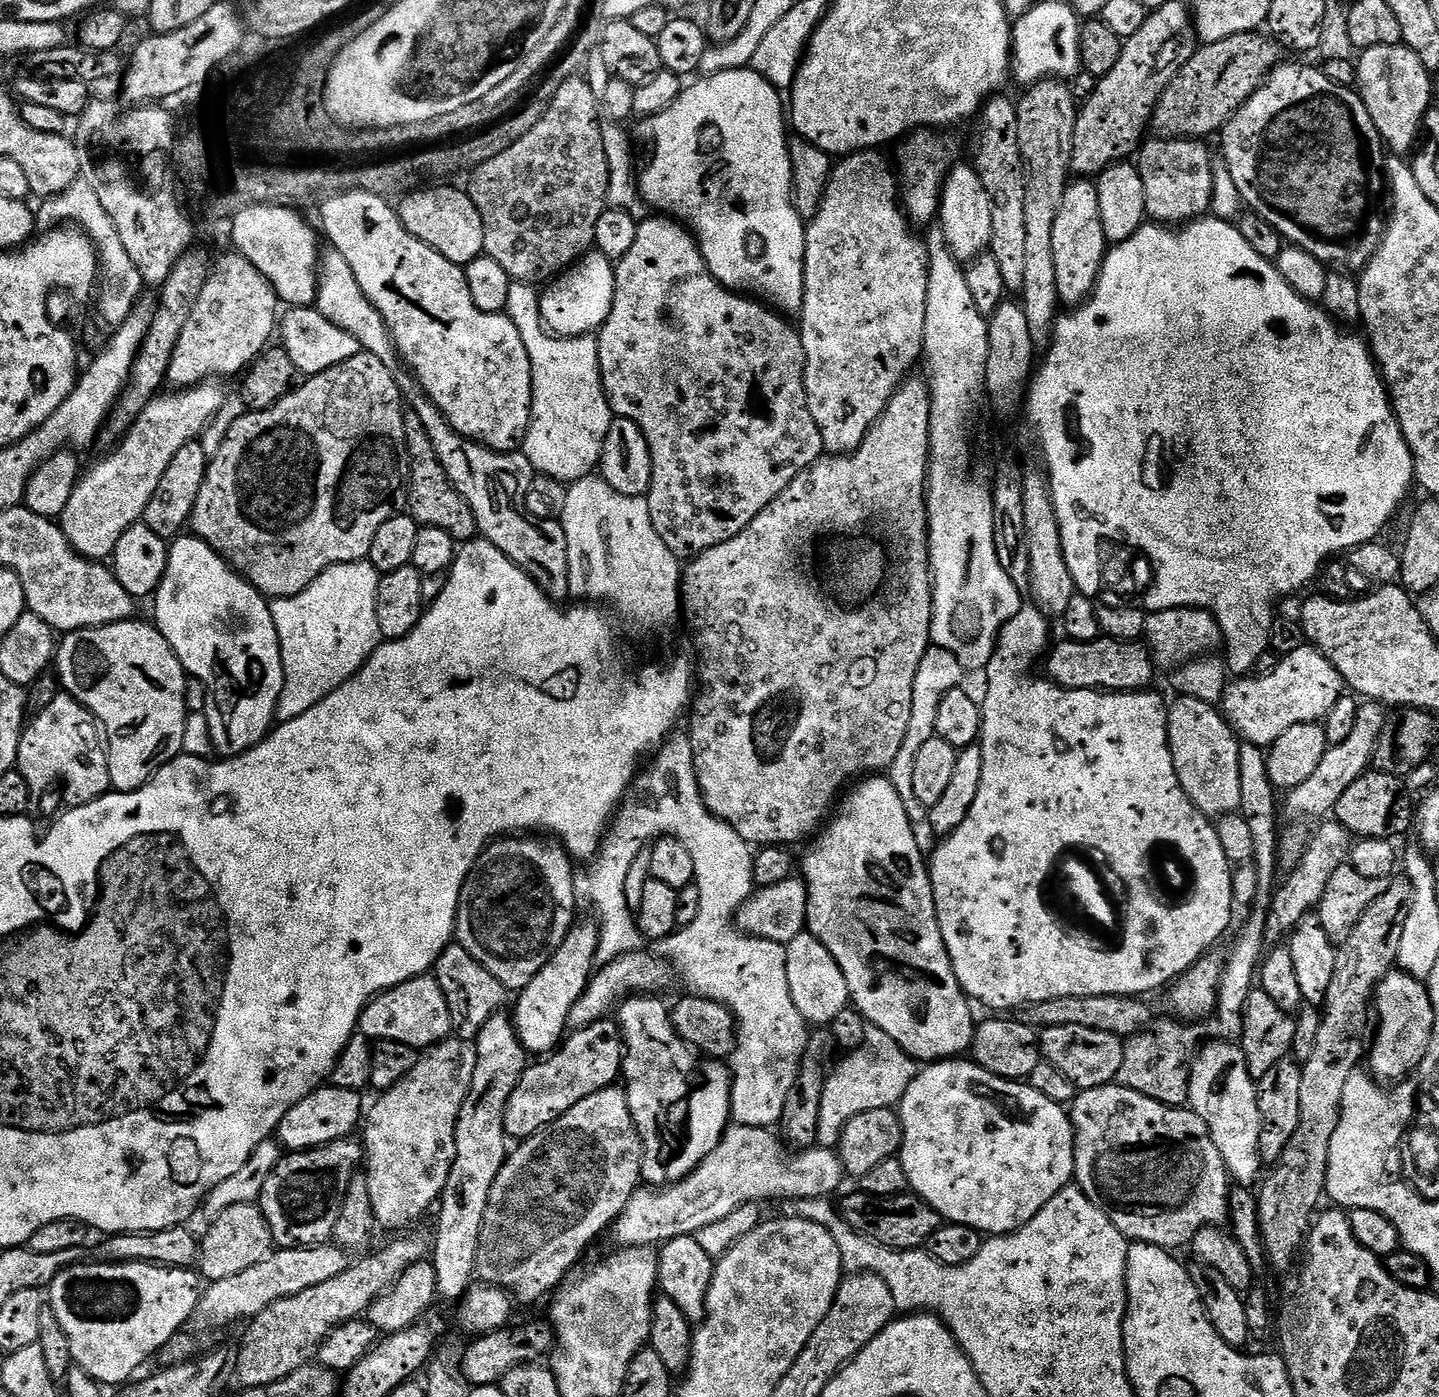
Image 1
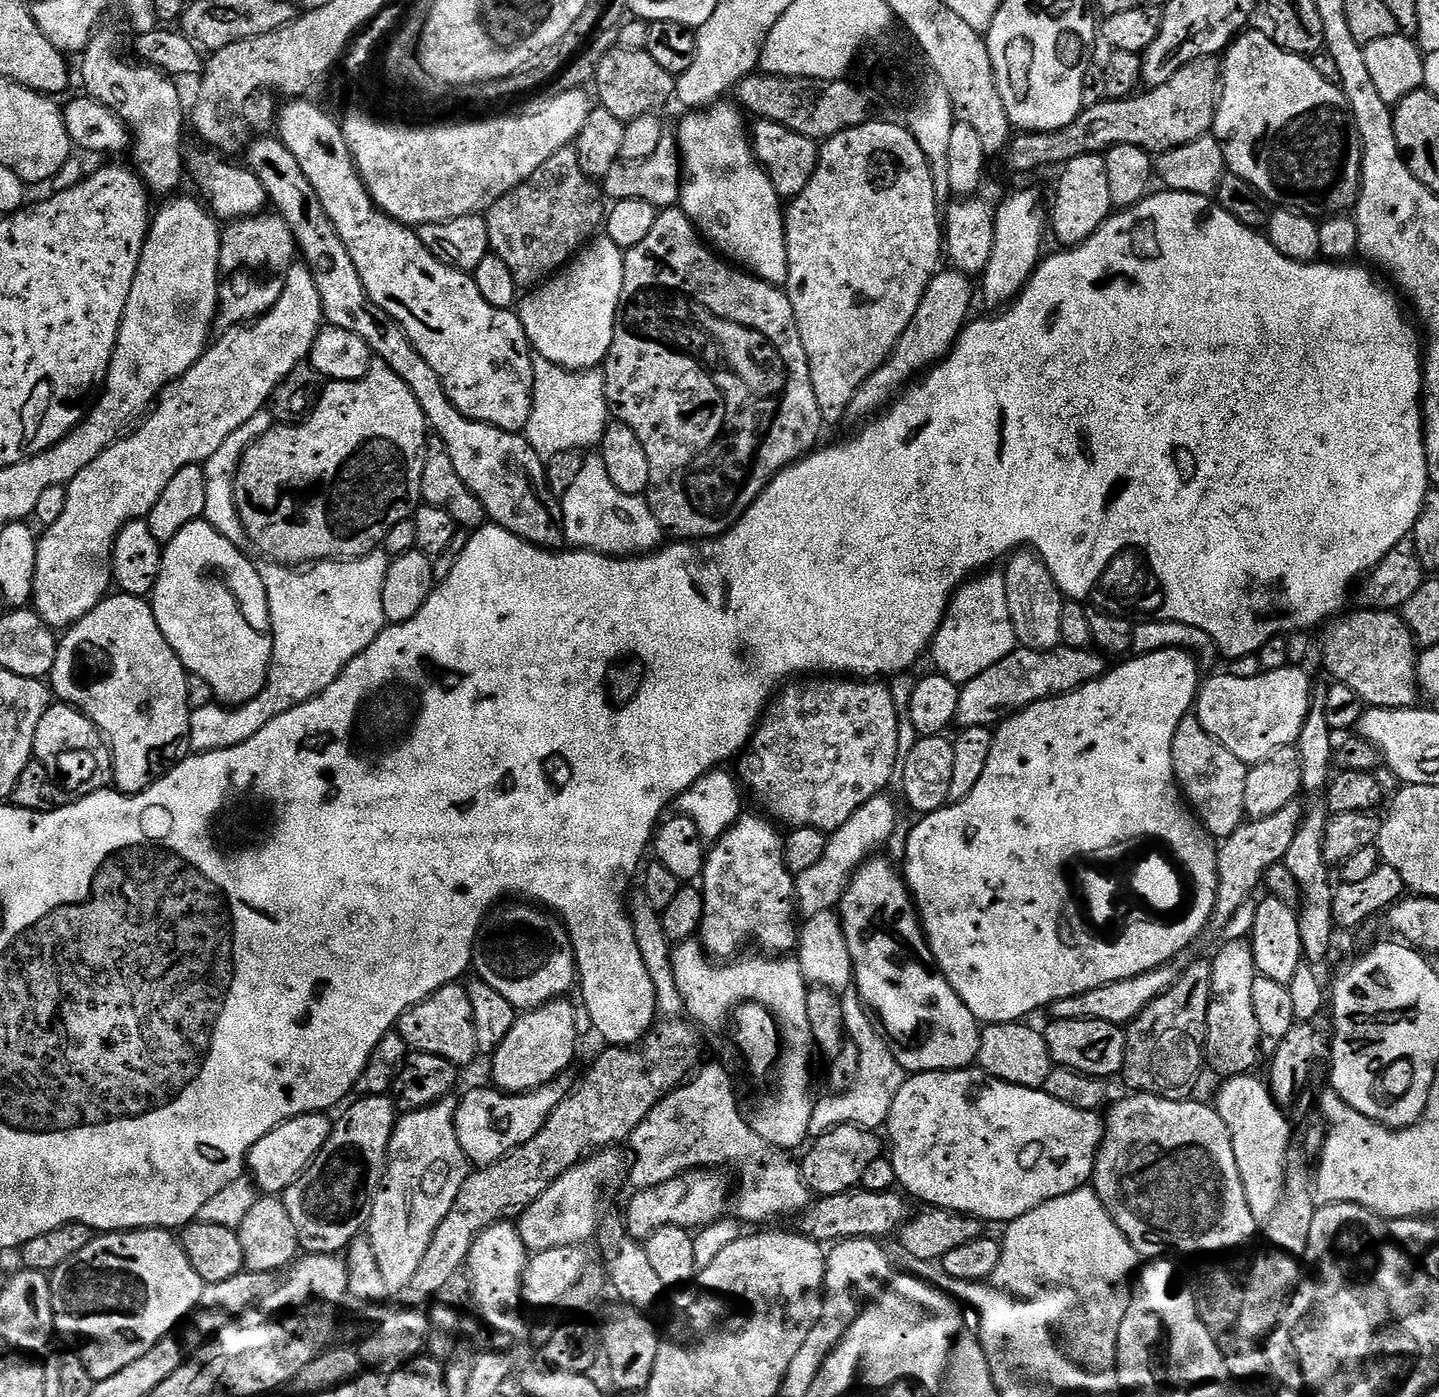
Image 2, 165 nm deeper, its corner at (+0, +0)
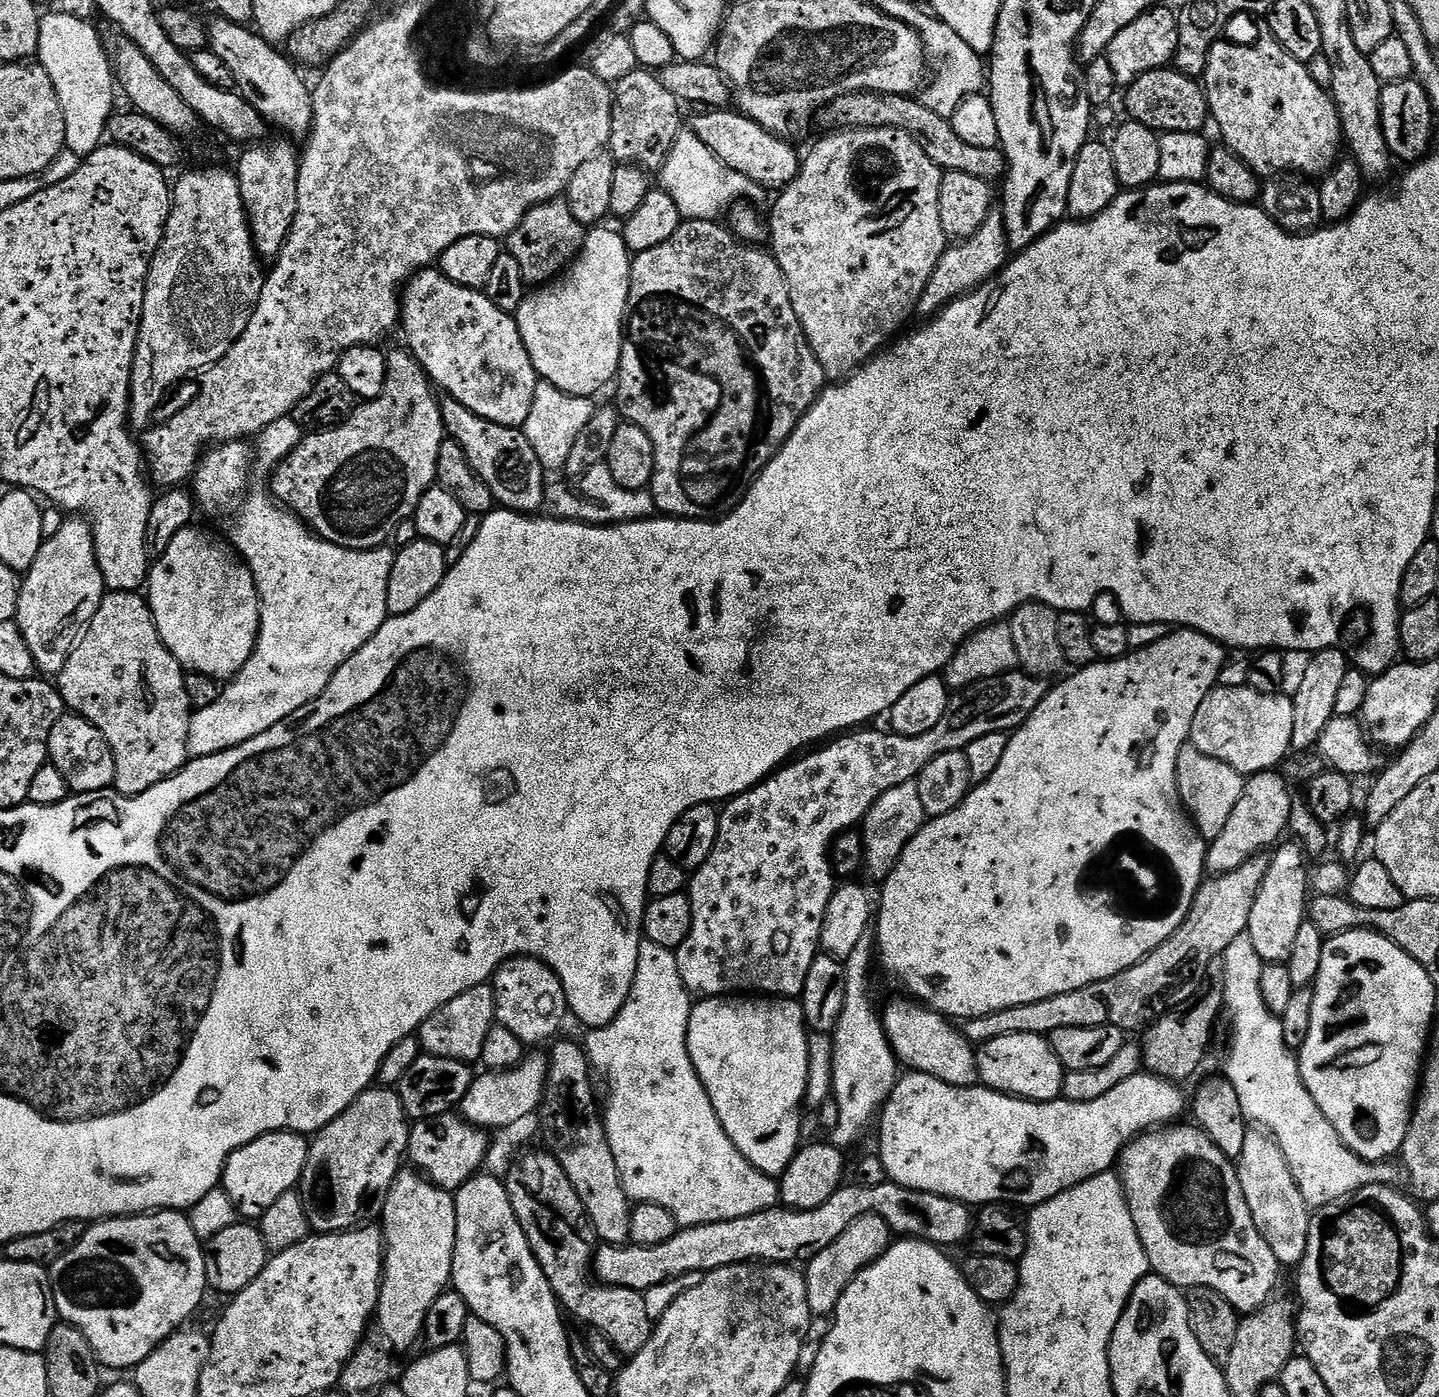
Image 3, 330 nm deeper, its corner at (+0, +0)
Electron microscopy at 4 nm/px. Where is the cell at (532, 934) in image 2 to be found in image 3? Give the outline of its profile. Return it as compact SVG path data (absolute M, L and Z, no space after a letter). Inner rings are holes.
M516 956L500 965L490 983L496 991L496 1023L506 1026L506 1030L511 1030L526 1046L540 1044L543 1040L551 1041L557 1035L555 1032L563 1026L564 1019L569 1019L568 999L562 990L562 982L558 974L554 974L554 970L550 970L550 966L541 960L535 960L532 956Z

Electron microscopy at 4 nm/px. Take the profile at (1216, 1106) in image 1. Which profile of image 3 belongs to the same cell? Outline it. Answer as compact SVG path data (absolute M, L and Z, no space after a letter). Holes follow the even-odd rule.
M1249 1130L1246 1146L1242 1146L1238 1171L1242 1194L1246 1194L1246 1206L1250 1206L1254 1226L1258 1226L1260 1236L1266 1238L1266 1246L1274 1250L1274 1258L1278 1258L1281 1266L1299 1265L1306 1254L1312 1216L1307 1202L1302 1198L1302 1190L1298 1190L1298 1182L1294 1182L1294 1174L1290 1174L1286 1154L1282 1154L1278 1142L1267 1132Z

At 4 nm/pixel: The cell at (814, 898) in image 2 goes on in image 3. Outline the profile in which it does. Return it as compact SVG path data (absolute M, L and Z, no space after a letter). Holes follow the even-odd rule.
M908 780L902 786L894 786L894 790L886 790L874 806L865 814L862 821L864 837L864 866L863 871L876 882L883 882L894 870L902 850L918 834L918 830L926 822L922 810L922 797L918 794L915 780Z

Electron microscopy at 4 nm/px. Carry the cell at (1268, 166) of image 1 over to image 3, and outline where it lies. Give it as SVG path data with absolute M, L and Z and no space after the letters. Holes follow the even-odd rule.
M1271 34L1263 35L1253 44L1218 42L1209 50L1202 84L1206 89L1211 119L1214 124L1216 120L1220 127L1220 136L1224 139L1221 141L1230 151L1238 154L1246 166L1253 168L1257 176L1271 178L1277 174L1299 174L1304 178L1323 178L1341 159L1345 143L1336 103L1329 89L1318 86L1318 82L1310 78L1305 61L1286 54Z

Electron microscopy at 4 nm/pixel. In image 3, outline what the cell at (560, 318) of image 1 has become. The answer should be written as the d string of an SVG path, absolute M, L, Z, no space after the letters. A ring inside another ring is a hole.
M592 226L585 231L584 245L580 248L580 253L576 255L575 260L560 273L554 280L549 280L546 284L541 284L535 289L536 296L532 294L525 295L523 302L518 306L514 314L516 325L522 334L522 342L534 362L534 370L541 381L555 386L558 390L569 392L575 396L595 397L595 392L600 392L604 387L611 385L616 379L616 371L620 369L620 355L624 345L624 329L626 327L626 313L628 310L628 295L630 294L630 274L632 273L633 253L628 251L623 235L608 226Z

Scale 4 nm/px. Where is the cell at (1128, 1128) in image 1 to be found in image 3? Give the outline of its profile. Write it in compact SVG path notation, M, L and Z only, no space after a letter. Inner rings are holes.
M1178 1122L1173 1126L1165 1127L1163 1130L1153 1130L1137 1136L1136 1139L1125 1146L1118 1161L1118 1175L1124 1186L1124 1193L1128 1198L1130 1214L1134 1218L1134 1226L1138 1226L1138 1238L1142 1238L1142 1250L1146 1250L1148 1267L1155 1275L1161 1276L1166 1282L1173 1284L1175 1288L1181 1290L1209 1288L1218 1294L1222 1294L1222 1298L1226 1298L1226 1302L1230 1302L1236 1308L1237 1313L1251 1314L1257 1312L1258 1309L1264 1307L1273 1299L1272 1291L1275 1290L1276 1283L1280 1280L1282 1266L1278 1262L1278 1258L1274 1258L1274 1250L1270 1250L1270 1246L1266 1246L1266 1238L1260 1236L1258 1226L1254 1226L1250 1206L1246 1206L1246 1194L1242 1194L1242 1182L1237 1165L1228 1160L1226 1154L1222 1154L1222 1150L1214 1144L1203 1128L1192 1122L1184 1123Z

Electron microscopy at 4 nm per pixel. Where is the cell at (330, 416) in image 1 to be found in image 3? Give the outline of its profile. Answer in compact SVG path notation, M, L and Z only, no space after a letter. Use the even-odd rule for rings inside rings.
M407 350L401 352L387 353L388 369L386 370L386 386L378 398L363 401L359 406L353 408L351 416L335 428L325 428L313 431L301 439L298 447L276 467L276 471L270 477L270 487L273 496L289 512L295 512L297 518L308 525L316 535L321 536L326 542L343 548L353 548L359 552L366 552L369 548L379 548L387 545L393 539L396 527L404 520L411 520L415 517L416 507L427 488L436 484L436 467L438 466L438 450L442 450L442 442L446 438L444 423L442 422L442 410L438 399L437 389L434 387L424 368L416 360L416 357Z

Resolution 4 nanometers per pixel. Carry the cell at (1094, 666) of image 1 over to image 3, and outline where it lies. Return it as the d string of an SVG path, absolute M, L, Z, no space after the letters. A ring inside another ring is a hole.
M1013 670L1001 676L971 684L969 688L959 689L949 699L946 714L942 714L942 722L938 722L938 726L934 726L934 730L926 730L926 734L898 736L889 734L887 731L884 733L852 730L847 734L837 735L827 746L820 746L809 751L812 752L809 756L801 755L799 758L793 759L773 772L761 784L751 788L749 792L744 792L741 796L735 796L732 800L727 801L720 814L718 842L714 842L714 850L710 850L710 858L706 858L706 862L702 862L702 866L697 872L691 873L690 883L686 889L688 897L692 899L694 922L690 926L690 934L686 938L686 942L682 942L682 946L675 949L675 953L678 958L678 970L682 974L682 982L688 988L689 993L696 998L733 994L767 994L772 998L799 997L800 992L806 986L806 974L810 974L810 962L814 962L814 958L821 951L820 935L822 934L822 922L826 918L826 906L830 906L832 893L838 887L830 855L830 849L832 843L836 841L836 837L842 832L855 829L863 821L870 806L874 806L874 802L878 802L878 798L882 798L882 794L886 794L886 790L894 790L894 786L902 786L908 780L915 780L926 765L934 762L934 758L938 758L938 754L967 749L968 744L974 742L974 738L982 738L982 734L1011 733L1019 728L1027 720L1028 715L1036 709L1038 702L1042 702L1048 689L1049 685L1043 679L1030 676L1023 670Z

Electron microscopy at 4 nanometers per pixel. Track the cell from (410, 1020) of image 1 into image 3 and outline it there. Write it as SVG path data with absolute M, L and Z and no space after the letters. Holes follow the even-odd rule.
M491 983L479 984L466 994L458 994L446 1006L442 1006L426 1022L422 1022L419 1030L420 1047L427 1055L438 1058L460 1060L471 1065L480 1060L482 1046L486 1046L486 1034L490 1034L492 1025L496 1023L496 991Z

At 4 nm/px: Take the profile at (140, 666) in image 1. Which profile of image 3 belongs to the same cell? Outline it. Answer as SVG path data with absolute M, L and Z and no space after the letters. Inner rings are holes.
M108 592L104 601L98 606L94 618L84 629L79 640L76 641L75 648L68 655L68 661L62 666L58 677L58 687L60 696L64 700L64 707L69 713L78 715L84 720L89 720L97 730L106 738L110 750L114 754L114 766L116 767L115 791L122 796L137 796L146 790L150 790L158 782L167 780L175 772L180 771L188 763L188 735L190 734L190 722L192 721L193 706L186 698L186 682L184 677L185 669L181 668L180 663L170 654L170 650L162 642L162 638L156 629L156 623L152 617L152 610L148 606L147 599L143 595L135 592Z

